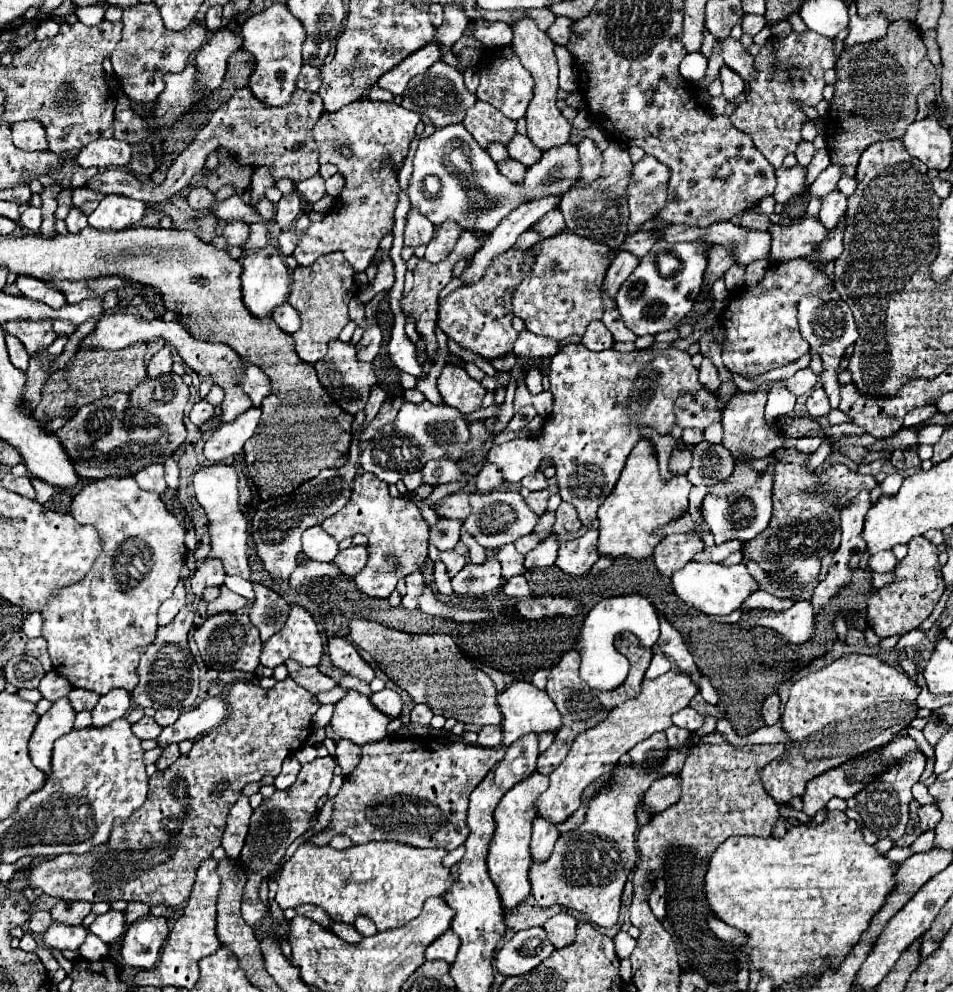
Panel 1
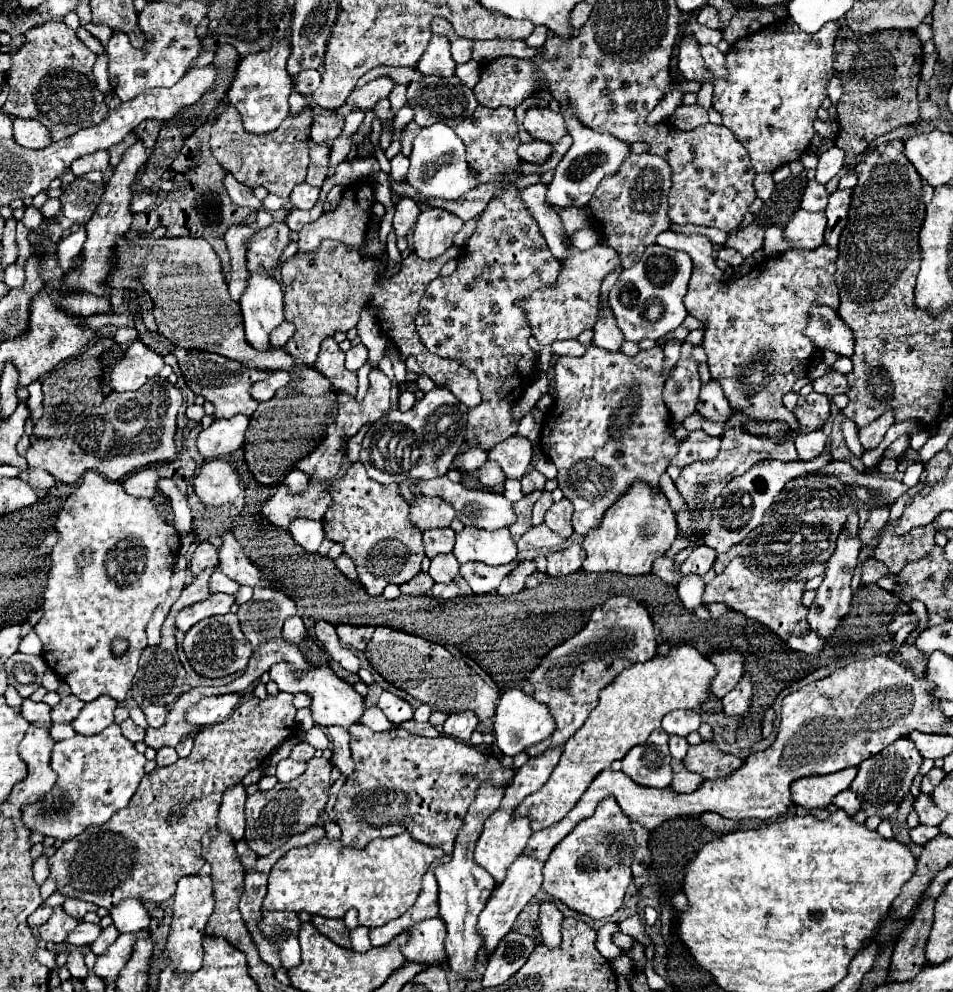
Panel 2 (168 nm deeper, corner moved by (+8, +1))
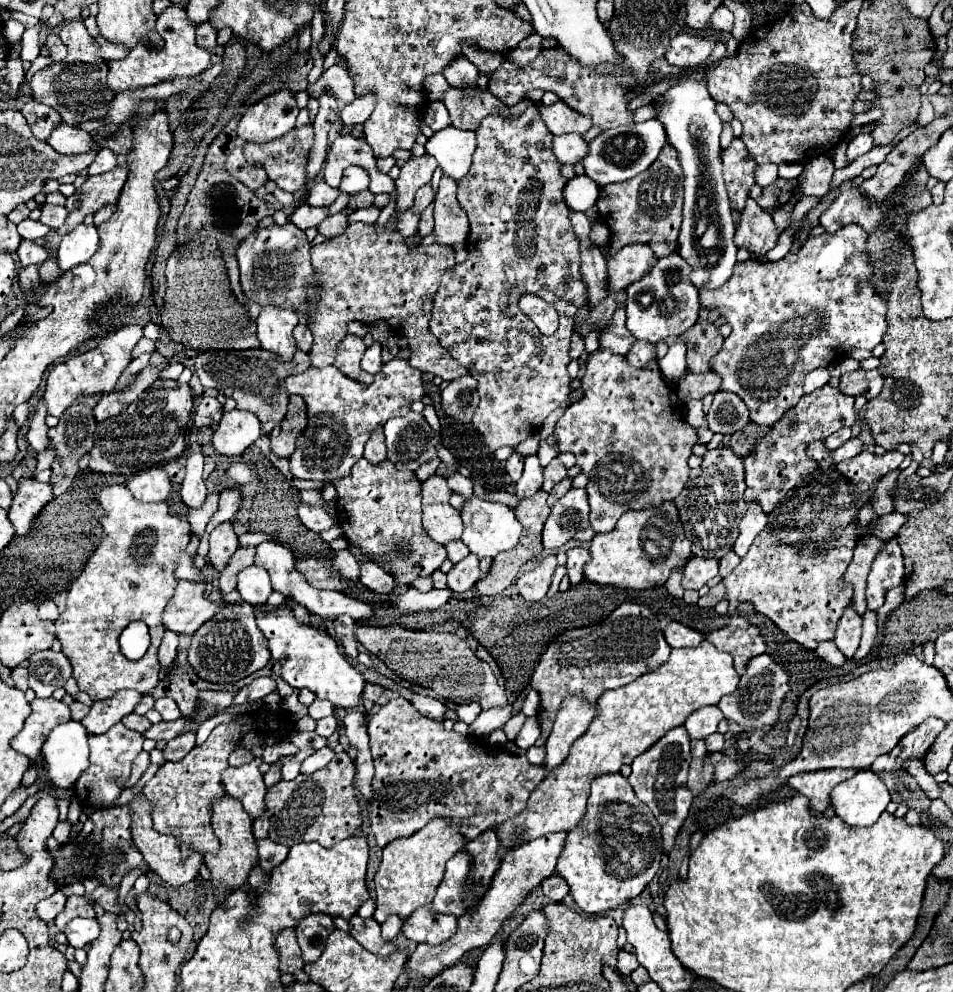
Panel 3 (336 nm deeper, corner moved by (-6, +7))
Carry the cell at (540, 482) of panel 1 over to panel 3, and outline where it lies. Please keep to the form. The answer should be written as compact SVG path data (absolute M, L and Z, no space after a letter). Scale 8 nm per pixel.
M553 458L551 464L543 470L543 490L545 490L545 492L551 492L551 488L553 488L557 482L561 482L563 476L567 476L567 468L565 468L557 458Z

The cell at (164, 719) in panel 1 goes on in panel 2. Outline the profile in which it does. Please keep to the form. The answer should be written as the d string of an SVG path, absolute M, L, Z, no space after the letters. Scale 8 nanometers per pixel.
M149 706L143 712L145 712L145 718L147 718L149 726L153 726L153 728L163 726L165 716L167 716L167 708L165 706Z

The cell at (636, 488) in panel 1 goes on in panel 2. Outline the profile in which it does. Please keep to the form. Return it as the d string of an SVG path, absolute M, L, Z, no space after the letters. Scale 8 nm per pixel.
M635 480L629 486L629 492L623 492L611 506L605 510L605 516L593 532L589 532L583 540L583 550L587 552L587 560L583 562L585 572L621 572L621 574L647 574L651 572L651 564L657 554L663 554L671 548L677 536L677 520L675 512L669 506L669 500L663 492L653 492L649 484L643 480Z

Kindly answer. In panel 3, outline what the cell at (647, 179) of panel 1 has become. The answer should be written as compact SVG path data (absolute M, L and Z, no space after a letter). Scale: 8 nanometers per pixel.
M667 144L659 158L641 174L631 180L611 184L601 188L597 200L599 220L605 222L611 230L609 254L617 254L627 244L649 244L657 258L663 258L677 248L677 234L681 226L683 210L683 170L677 160L677 150L671 150Z

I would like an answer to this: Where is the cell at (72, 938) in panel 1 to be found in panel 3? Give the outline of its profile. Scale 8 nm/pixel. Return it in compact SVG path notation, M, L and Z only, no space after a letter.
M69 896L63 912L55 918L55 926L57 926L59 930L63 930L65 924L67 924L69 920L77 918L77 916L81 916L81 918L95 918L95 910L93 910L91 902L89 902L85 896Z

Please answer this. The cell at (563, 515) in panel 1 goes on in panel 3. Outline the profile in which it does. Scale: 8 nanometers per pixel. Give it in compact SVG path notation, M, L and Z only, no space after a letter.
M571 488L555 502L543 528L543 546L547 550L561 548L575 532L589 528L589 502L585 488Z

